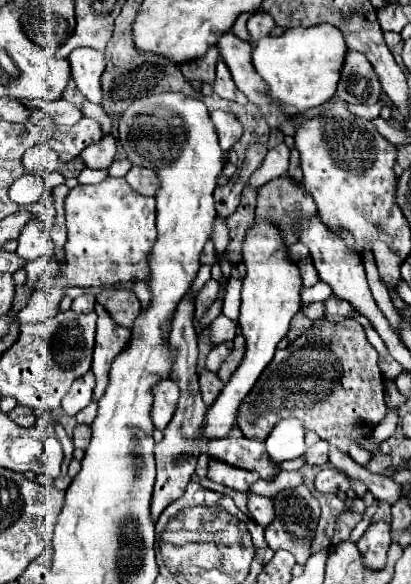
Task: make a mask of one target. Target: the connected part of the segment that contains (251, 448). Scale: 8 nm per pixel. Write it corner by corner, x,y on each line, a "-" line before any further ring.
238,428
232,438
224,438
224,442
212,442
206,452
214,460
226,462
230,466
242,470
256,470
264,480
272,480
276,476
274,462
268,458
264,442
256,438
246,438

